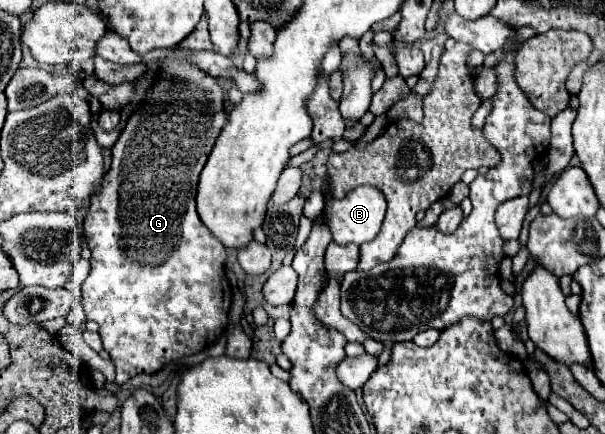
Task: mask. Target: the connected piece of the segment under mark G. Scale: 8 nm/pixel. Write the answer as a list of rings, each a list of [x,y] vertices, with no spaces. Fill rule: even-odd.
[[[164,60],[146,104],[130,116],[112,148],[112,166],[102,190],[90,198],[84,236],[92,250],[92,268],[82,286],[82,306],[86,318],[100,324],[102,346],[116,366],[116,384],[126,384],[142,372],[158,372],[182,356],[200,352],[228,326],[232,288],[224,274],[226,248],[202,224],[194,204],[198,176],[226,124],[222,100],[224,94],[212,76],[196,66]]]

